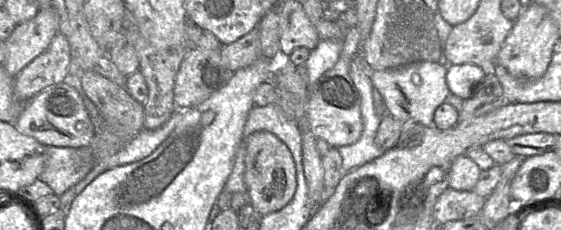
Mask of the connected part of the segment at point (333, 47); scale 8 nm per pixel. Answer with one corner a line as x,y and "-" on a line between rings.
330,39
319,41
316,48
311,50
305,63
309,87
312,87
326,71
336,65
341,52
342,41

